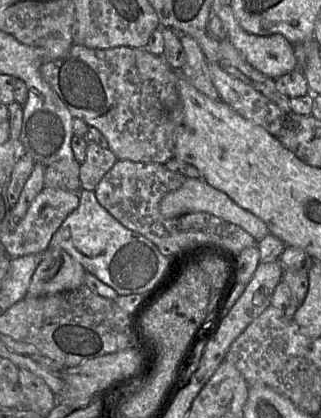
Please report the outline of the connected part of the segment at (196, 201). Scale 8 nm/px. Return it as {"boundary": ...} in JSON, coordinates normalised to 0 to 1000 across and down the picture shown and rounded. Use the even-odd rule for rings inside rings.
{"boundary":[[[583,426],[561,450],[523,462],[505,474],[495,500],[514,522],[548,522],[601,507],[654,510],[748,541],[798,577],[810,577],[841,560],[832,538],[816,526],[782,507],[751,498],[707,464],[660,447],[629,426]]]}

